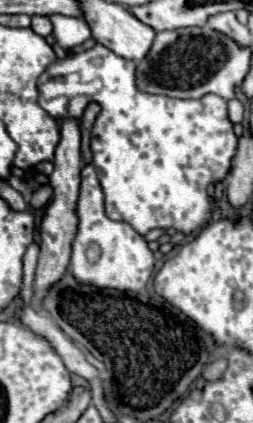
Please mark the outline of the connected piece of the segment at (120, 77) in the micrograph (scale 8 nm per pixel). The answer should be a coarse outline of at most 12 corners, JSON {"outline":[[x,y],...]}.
{"outline":[[103,45],[51,79],[103,83],[91,153],[107,215],[141,235],[213,217],[227,101],[147,95]]}

